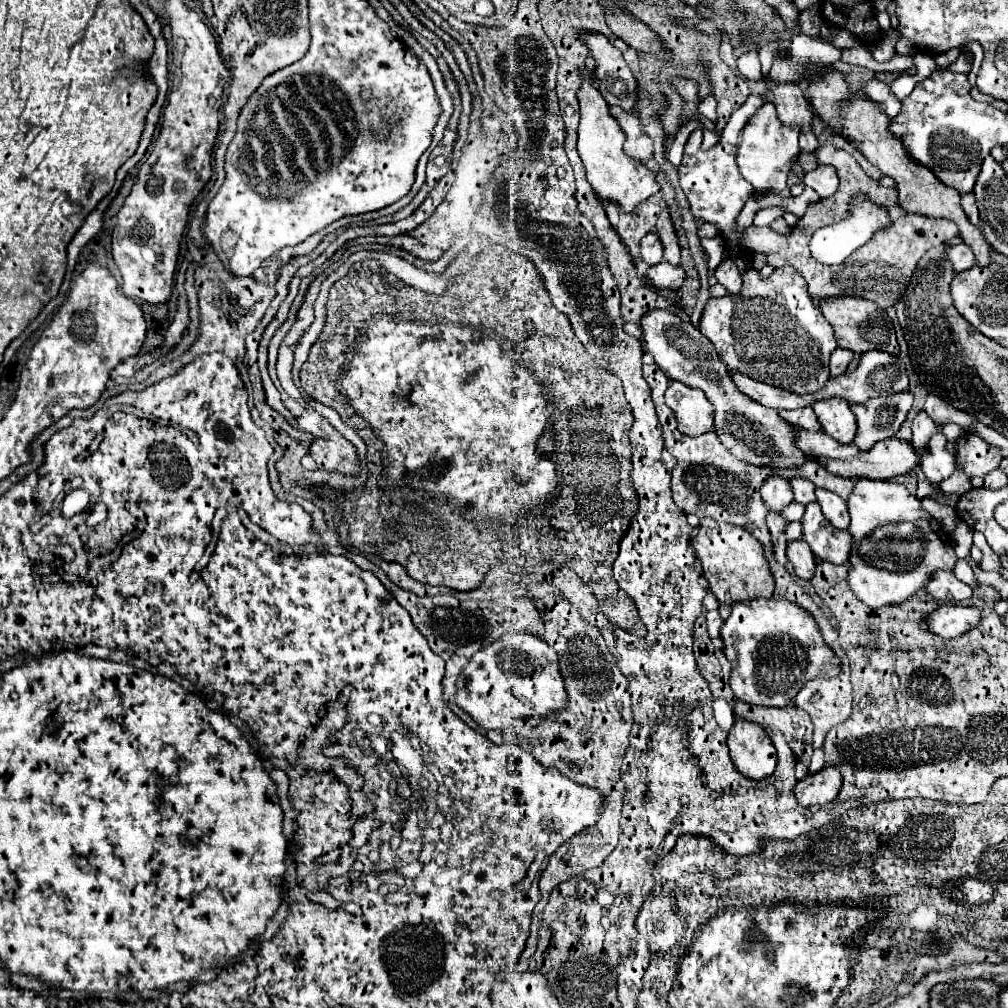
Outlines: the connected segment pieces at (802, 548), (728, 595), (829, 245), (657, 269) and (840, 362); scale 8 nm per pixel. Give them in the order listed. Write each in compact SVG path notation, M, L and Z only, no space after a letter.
M793 540L793 542L789 542L789 544L787 544L787 560L791 562L793 572L795 572L799 578L809 580L809 578L813 576L817 560L815 560L815 556L813 556L813 552L811 552L811 548L809 548L807 542L803 542L803 540Z
M703 518L697 530L697 536L691 540L695 548L695 556L701 562L703 576L709 582L709 590L719 600L719 614L725 620L731 612L731 604L755 598L771 598L775 582L769 572L769 566L763 556L761 544L741 526L733 526L727 522L715 522L711 518Z
M857 200L847 216L847 220L819 228L813 238L811 238L811 254L815 260L819 260L821 264L841 264L847 256L851 256L859 246L863 246L875 230L887 226L891 220L887 216L887 212L871 202L865 200Z
M661 262L661 264L655 264L655 266L647 268L645 278L651 282L653 288L677 292L679 286L685 280L685 272L683 272L681 266L671 266L667 262Z
M835 348L833 350L833 354L831 354L831 364L829 364L829 368L831 368L831 376L839 376L839 374L843 374L845 370L847 370L847 366L849 366L849 362L853 360L853 352L847 352L845 348Z

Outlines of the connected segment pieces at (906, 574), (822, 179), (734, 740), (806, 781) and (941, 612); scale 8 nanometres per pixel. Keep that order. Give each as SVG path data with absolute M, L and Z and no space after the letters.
M859 478L849 500L849 514L851 514L851 552L849 552L849 574L847 582L851 592L865 602L867 606L881 608L887 604L901 604L909 600L917 590L927 584L931 574L935 570L953 570L957 556L953 550L953 542L949 534L943 530L943 526L921 508L921 502L917 496L913 496L903 484L897 482L885 482L885 480L869 480L869 478Z
M819 166L817 170L805 174L803 184L811 186L821 198L829 198L839 188L839 176L833 166Z
M737 720L729 730L727 746L735 768L749 780L765 780L777 768L777 750L759 724Z
M823 768L817 774L807 774L795 786L795 798L801 806L823 806L837 798L841 776L837 768Z
M943 604L935 612L931 612L927 620L927 628L941 638L957 638L971 628L975 628L981 620L981 608L963 606L963 604Z

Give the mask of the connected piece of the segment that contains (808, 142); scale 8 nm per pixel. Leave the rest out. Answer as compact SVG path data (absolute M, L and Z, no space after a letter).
M805 128L799 136L799 146L802 152L812 153L819 145L812 128Z

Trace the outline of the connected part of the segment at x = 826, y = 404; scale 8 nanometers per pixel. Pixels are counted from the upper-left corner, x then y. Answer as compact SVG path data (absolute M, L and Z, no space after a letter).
M819 400L811 406L817 414L821 430L841 444L849 444L855 438L857 424L847 400Z

